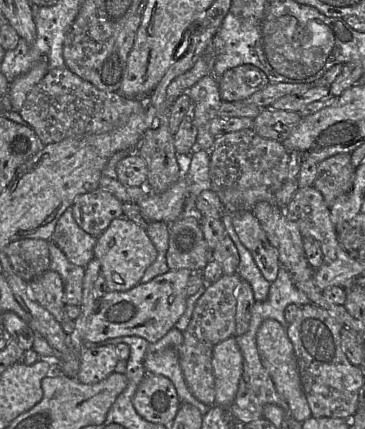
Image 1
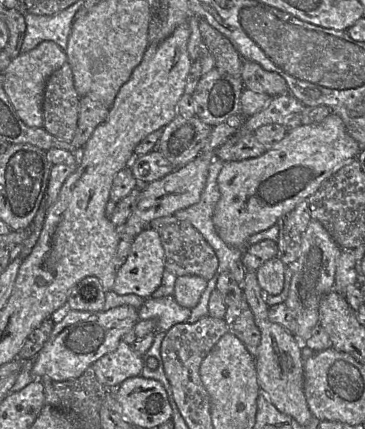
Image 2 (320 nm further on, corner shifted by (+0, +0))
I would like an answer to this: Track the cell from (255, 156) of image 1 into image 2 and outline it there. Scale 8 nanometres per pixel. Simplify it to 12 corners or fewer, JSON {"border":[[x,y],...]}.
{"border":[[240,113],[226,123],[238,130],[215,151],[225,162],[257,158],[267,151]]}

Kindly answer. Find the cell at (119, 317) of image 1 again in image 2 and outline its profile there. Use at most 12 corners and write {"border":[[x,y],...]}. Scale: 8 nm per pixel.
{"border":[[134,307],[55,312],[37,378],[78,378],[137,323]]}

